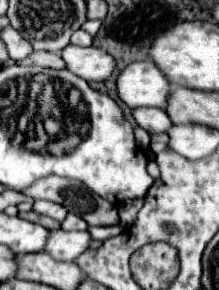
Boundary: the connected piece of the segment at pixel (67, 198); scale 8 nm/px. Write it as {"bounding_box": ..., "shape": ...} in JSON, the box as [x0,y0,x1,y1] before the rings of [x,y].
{"bounding_box":[24,177,118,225],"shape":[[[44,177],[36,181],[24,195],[32,199],[48,199],[64,205],[70,213],[86,219],[88,225],[118,225],[118,209],[100,195],[92,193],[86,185],[78,185],[76,179],[66,177]]]}

